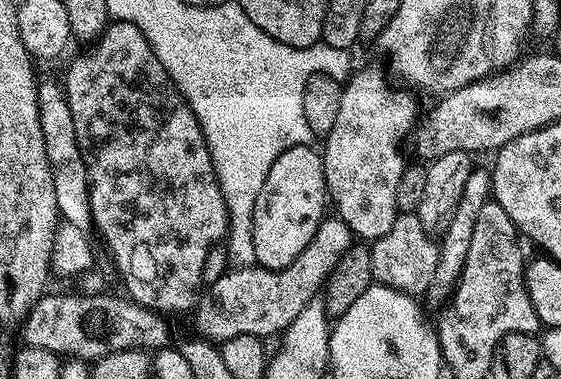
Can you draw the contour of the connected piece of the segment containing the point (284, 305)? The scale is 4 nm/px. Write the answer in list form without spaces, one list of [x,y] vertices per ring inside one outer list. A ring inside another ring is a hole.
[[[336,216],[322,218],[317,234],[299,252],[291,264],[282,270],[269,270],[266,266],[242,266],[232,268],[221,274],[200,295],[201,310],[200,333],[214,344],[232,340],[235,336],[255,336],[262,340],[280,335],[307,308],[311,299],[318,297],[329,273],[339,264],[339,256],[347,252],[347,248],[355,245],[355,235],[343,219]]]

